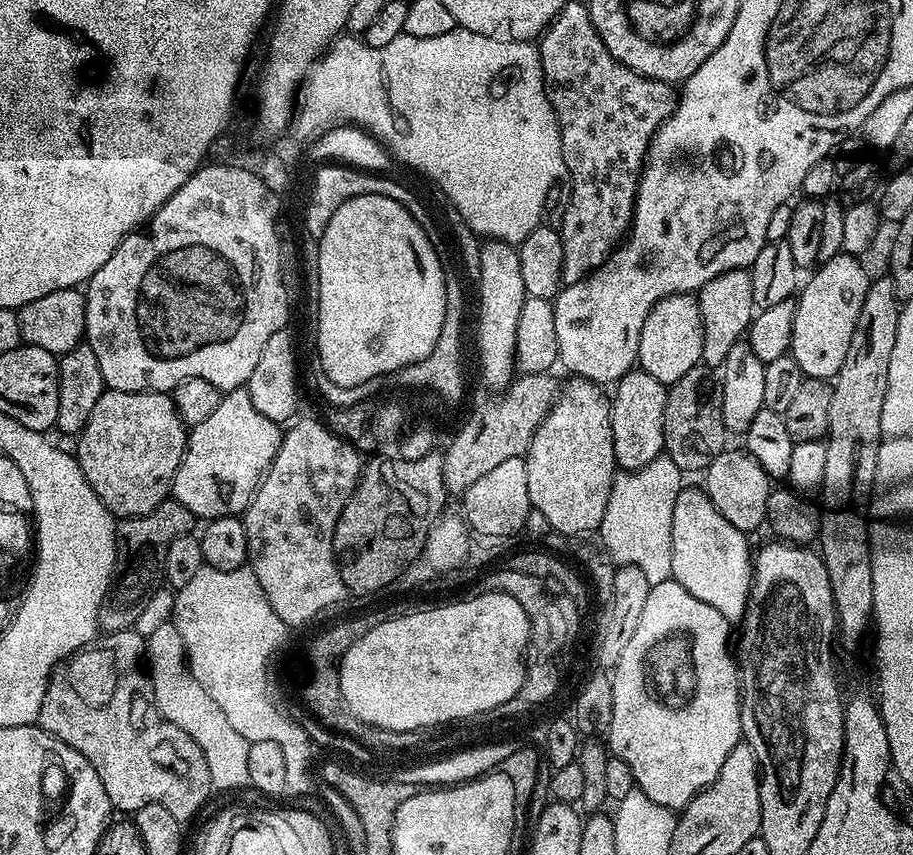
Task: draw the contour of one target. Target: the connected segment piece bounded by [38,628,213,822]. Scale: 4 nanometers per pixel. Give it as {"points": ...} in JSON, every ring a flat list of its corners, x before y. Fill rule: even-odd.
{"points":[[132,628,97,635,92,643,84,645,77,652,73,652,53,671,46,694,42,698,42,710,40,711,38,726,43,732,48,732,54,738,66,742,66,746,78,750,78,754,82,754,82,758,86,758,86,762,90,762,90,766,94,766,94,774,98,774,98,779,102,782,102,790,106,790,106,798,117,813,135,814,142,806,157,804,158,806,166,806,166,810,170,810,170,814,174,814,174,818,178,818,182,822,188,822,188,819,207,802,208,792,213,791,210,782,210,770,206,766,206,758,202,758,202,750,198,746,198,742,194,742,194,738,190,738,190,734,186,734,186,730,178,730,178,726,174,726,174,722,167,720,156,709,156,701,152,699,152,681,147,671,142,667,142,657,145,652,145,637,137,634]]}

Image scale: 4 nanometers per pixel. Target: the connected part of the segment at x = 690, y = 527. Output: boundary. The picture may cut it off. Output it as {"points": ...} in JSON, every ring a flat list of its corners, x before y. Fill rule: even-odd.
{"points":[[683,487,676,498,672,515,672,578,689,590,694,598,713,606,729,622,736,622,744,617,752,584,752,549,748,546,747,535,722,517,721,512,710,502,707,492,696,488]]}

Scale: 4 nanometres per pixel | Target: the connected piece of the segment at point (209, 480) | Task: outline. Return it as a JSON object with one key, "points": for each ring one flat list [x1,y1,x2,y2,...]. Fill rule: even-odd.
{"points":[[247,387,223,393,218,410,206,422,191,425,188,447,174,474,171,495,204,522,219,516,240,516,278,454,281,435,281,425,254,410]]}

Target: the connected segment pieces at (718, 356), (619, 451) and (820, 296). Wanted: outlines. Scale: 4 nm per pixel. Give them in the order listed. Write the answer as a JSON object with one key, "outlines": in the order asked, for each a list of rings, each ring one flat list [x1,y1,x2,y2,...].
{"outlines":[[[747,268,726,270,699,290,700,313,702,314,702,354,701,361,713,370,723,369,730,349,742,340,752,324,754,309,754,286,752,273]],[[639,368,632,369,617,381,611,399,611,432,614,434,614,454,617,469,630,472,646,467,664,452,664,416,667,385]],[[847,254,823,261,805,284,803,281,795,297,790,355,809,380,831,381,846,362,846,350,850,350,850,338,854,338,854,326,858,326,858,314,870,283,870,275,860,263,857,257]]]}

